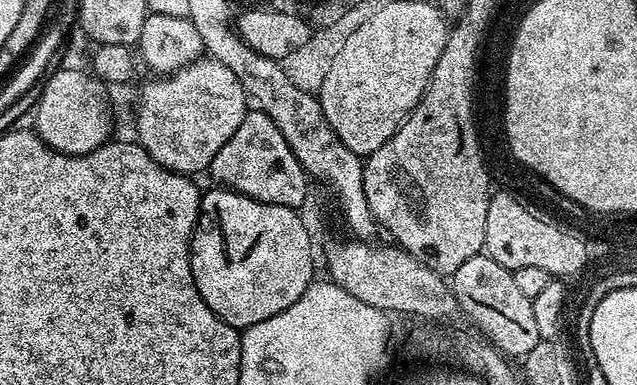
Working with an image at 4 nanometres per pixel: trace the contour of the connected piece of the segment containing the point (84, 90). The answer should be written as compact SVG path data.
M59 67L55 71L46 78L47 86L46 81L42 86L43 94L35 109L34 132L49 148L74 157L107 144L112 140L111 128L115 125L108 86L88 70L69 71Z

